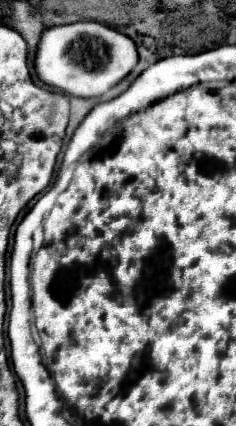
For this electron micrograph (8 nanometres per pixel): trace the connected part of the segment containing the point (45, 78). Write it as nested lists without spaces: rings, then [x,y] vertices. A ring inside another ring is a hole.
[[[81,20],[43,30],[35,54],[35,72],[43,84],[59,88],[67,96],[97,98],[117,86],[135,68],[137,60],[137,48],[129,36],[101,22]]]

